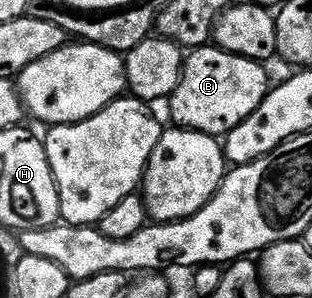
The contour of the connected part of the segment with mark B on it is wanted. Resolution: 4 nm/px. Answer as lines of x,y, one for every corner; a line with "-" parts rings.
207,43
200,49
185,54
182,63
182,78
174,94
168,98
170,117
179,129
191,129
197,133
207,133
209,137
225,138
260,103
264,103
266,94
272,88
272,80
266,74
267,66
261,61
244,59
232,55

